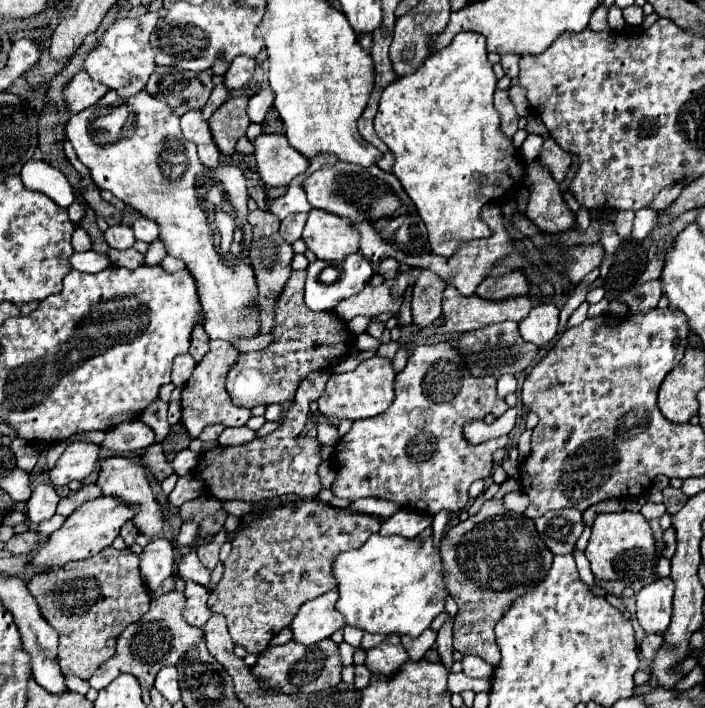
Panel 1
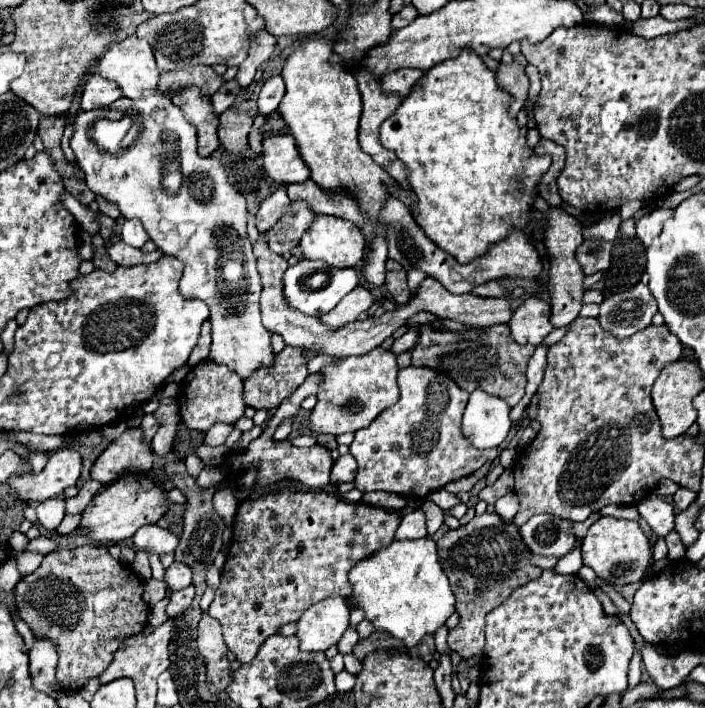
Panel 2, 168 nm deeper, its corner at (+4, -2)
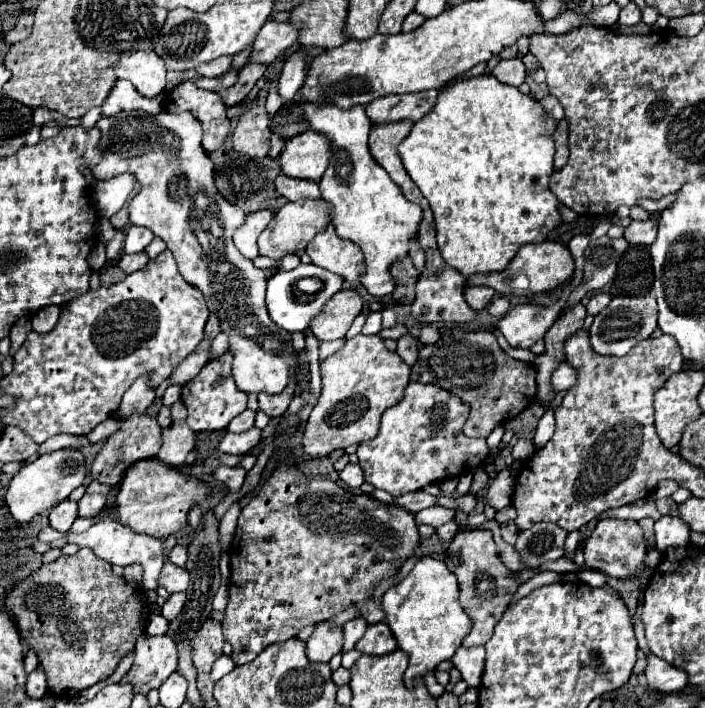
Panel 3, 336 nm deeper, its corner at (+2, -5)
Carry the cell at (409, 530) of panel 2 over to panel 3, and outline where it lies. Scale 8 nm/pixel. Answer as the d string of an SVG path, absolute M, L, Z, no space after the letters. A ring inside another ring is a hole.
M431 506L431 508L425 508L419 514L415 514L417 524L429 524L433 528L443 526L445 522L449 522L453 518L455 518L455 510L443 508L443 506Z

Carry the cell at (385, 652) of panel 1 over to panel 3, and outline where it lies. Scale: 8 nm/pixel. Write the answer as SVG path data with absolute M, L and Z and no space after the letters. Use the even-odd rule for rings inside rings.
M379 622L379 624L371 624L367 626L367 632L365 636L355 644L355 648L361 652L361 654L375 654L375 656L381 656L381 654L389 654L397 648L397 642L389 626L385 622Z

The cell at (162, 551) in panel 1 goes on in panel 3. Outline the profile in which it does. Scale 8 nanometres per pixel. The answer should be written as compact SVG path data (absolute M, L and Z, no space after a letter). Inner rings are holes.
M175 546L171 552L169 552L169 560L181 568L185 568L185 562L187 562L187 548L185 546Z

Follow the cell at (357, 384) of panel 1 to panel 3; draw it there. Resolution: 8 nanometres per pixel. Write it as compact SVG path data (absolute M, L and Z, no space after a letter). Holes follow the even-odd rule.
M355 336L333 356L321 362L323 390L303 432L303 450L309 458L329 456L333 450L345 450L351 444L371 440L379 432L381 414L403 398L411 368L397 352L385 348L375 336Z

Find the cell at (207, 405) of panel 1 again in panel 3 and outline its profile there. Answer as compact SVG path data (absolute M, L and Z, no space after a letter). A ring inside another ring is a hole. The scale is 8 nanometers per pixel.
M227 350L225 354L209 360L203 366L203 370L183 386L181 400L183 400L183 404L185 404L185 408L189 412L187 424L193 426L195 432L225 430L229 426L229 422L247 408L247 394L241 392L233 382L231 360L233 360L233 352Z

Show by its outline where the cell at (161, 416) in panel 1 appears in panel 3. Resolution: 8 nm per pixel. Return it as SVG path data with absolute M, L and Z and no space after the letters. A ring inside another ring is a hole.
M181 400L171 406L171 416L173 422L169 428L163 428L163 444L157 458L169 466L181 466L195 448L195 432L187 426L187 410Z

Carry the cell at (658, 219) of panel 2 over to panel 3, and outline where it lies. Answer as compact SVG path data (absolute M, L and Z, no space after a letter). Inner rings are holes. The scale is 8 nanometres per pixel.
M649 218L649 220L645 220L645 222L633 220L633 222L625 228L623 236L625 236L631 244L649 246L649 244L655 240L655 236L657 236L657 220L653 220L653 218Z

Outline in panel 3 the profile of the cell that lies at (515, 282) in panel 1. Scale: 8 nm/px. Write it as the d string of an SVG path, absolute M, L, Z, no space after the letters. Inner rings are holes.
M465 286L463 288L463 294L465 294L465 300L467 304L473 308L473 310L483 310L491 304L491 298L495 294L493 288L489 286Z

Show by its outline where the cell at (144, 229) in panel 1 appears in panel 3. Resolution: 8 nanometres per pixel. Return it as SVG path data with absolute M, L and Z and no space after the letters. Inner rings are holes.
M129 226L127 234L125 234L125 252L127 254L137 254L143 252L153 240L153 232L149 232L147 228L141 226Z

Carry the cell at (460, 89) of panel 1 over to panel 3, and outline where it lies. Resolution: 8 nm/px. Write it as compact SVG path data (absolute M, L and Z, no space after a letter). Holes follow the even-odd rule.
M475 76L475 78L453 82L449 88L445 88L445 90L439 92L439 98L437 98L437 104L435 104L433 112L427 114L423 120L419 120L419 122L413 124L411 134L399 144L399 156L403 160L403 166L405 166L407 174L417 184L417 188L427 198L427 202L431 204L431 210L433 210L433 216L435 216L435 226L437 226L439 252L441 252L441 256L443 256L443 260L445 260L445 264L449 268L461 272L465 278L469 278L473 274L501 272L501 270L505 270L509 266L509 262L515 258L515 254L519 252L521 246L543 242L549 236L549 232L563 222L561 220L561 214L559 214L561 202L549 190L549 178L555 172L555 166L553 166L555 144L553 144L553 138L551 138L555 130L557 130L557 122L553 118L545 116L545 110L543 110L543 106L537 100L533 100L531 96L521 94L513 86L501 84L493 76Z

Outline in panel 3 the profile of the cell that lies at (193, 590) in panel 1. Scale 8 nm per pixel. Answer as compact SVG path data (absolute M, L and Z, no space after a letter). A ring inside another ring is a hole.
M185 592L171 594L171 598L169 598L169 600L163 604L163 608L161 608L161 614L163 614L167 620L173 620L173 618L175 618L175 616L181 612L181 608L183 608L185 600L187 600Z

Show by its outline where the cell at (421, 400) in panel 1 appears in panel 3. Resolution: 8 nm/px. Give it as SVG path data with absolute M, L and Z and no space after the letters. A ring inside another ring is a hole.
M411 382L405 388L401 402L385 410L377 438L359 444L357 456L359 466L365 472L365 482L393 496L401 496L421 490L431 482L477 470L487 462L489 446L485 438L467 438L461 432L467 416L469 406L465 406L457 396L433 384Z

